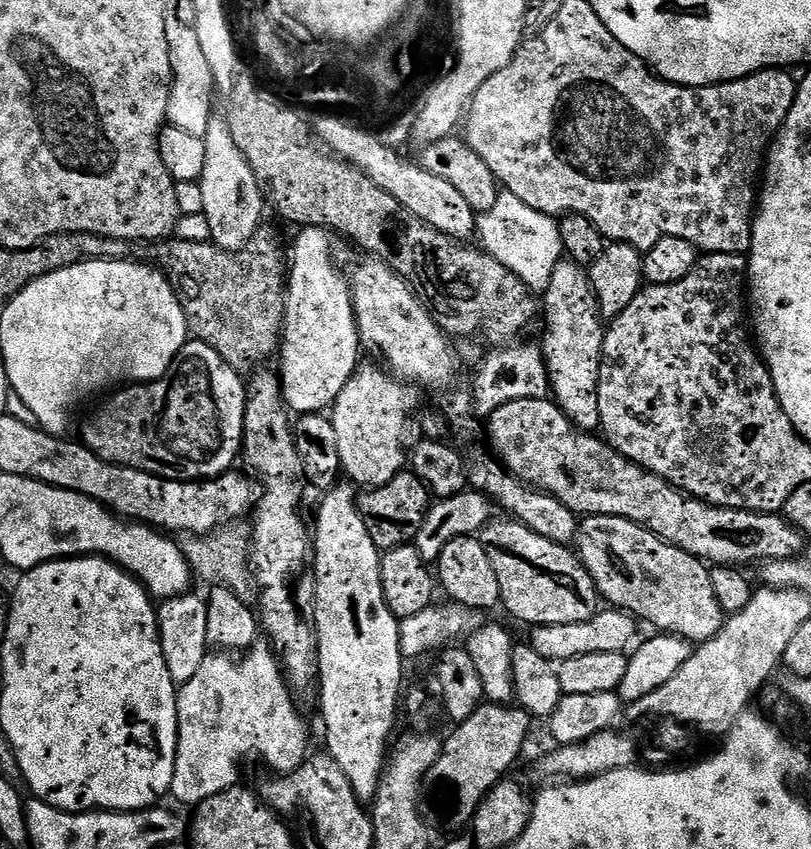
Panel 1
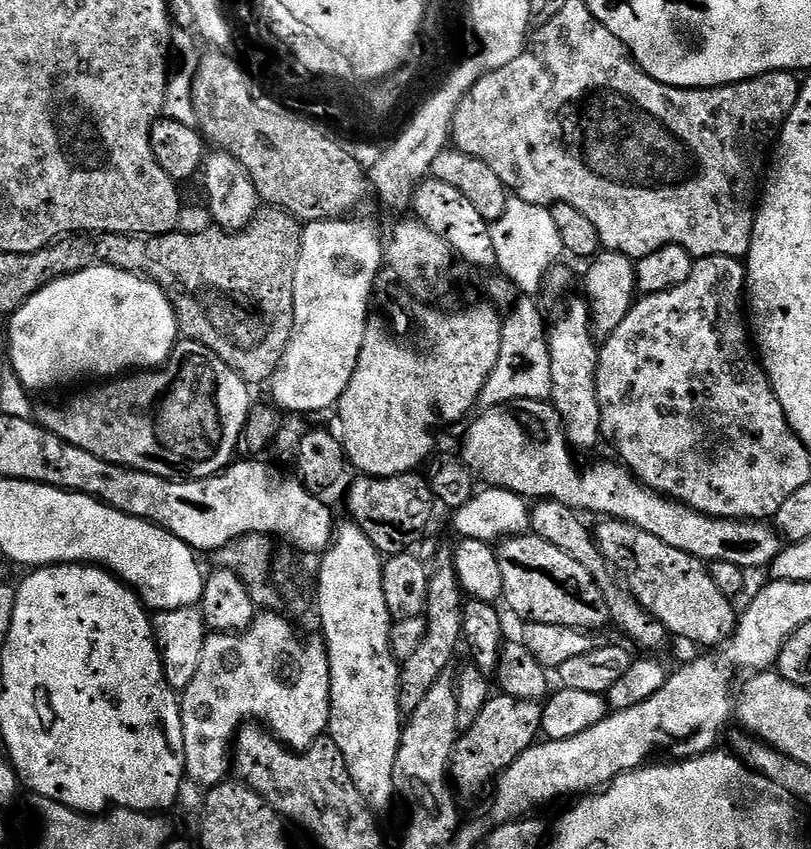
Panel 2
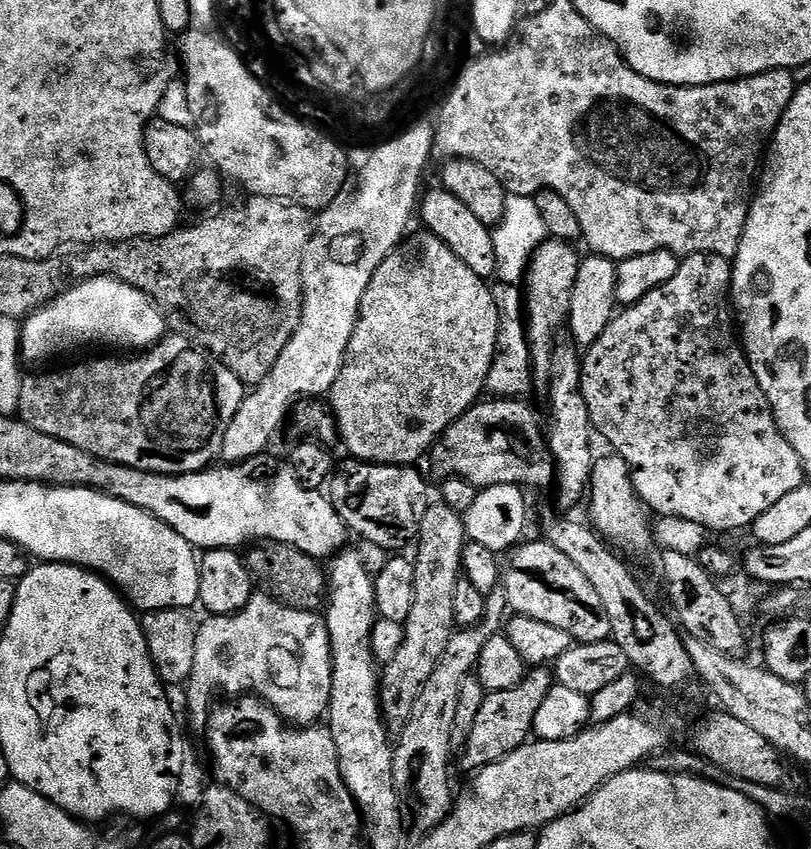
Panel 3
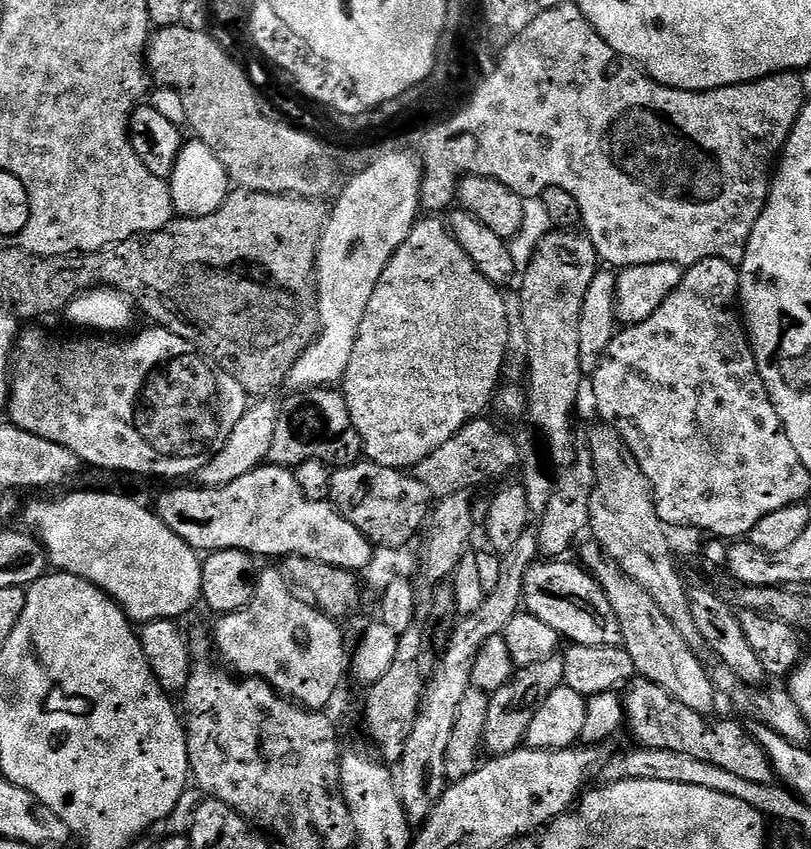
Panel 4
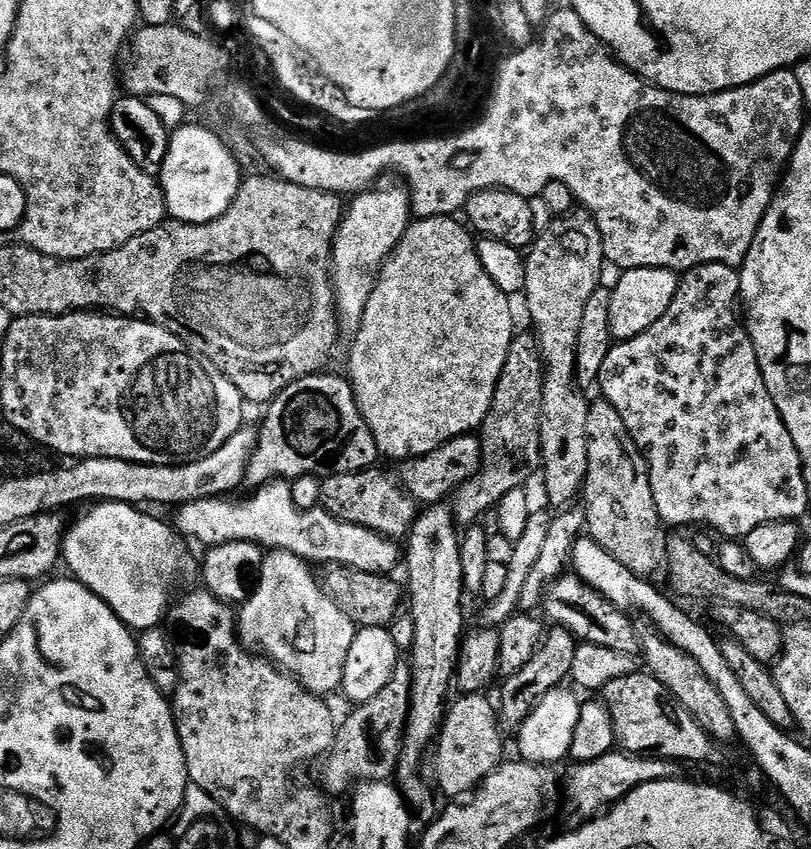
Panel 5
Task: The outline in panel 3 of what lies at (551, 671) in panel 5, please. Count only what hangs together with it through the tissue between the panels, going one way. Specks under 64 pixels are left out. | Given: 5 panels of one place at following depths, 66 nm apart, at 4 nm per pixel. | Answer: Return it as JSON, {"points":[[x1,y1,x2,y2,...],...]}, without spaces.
{"points":[[536,666,525,675,518,686,514,686,514,690,490,692,485,695,482,710,478,712,474,726,467,733,468,745,465,746,464,757,460,760,461,766,468,774,479,772,481,768,506,758,514,750,518,750,518,746,529,743,533,735,534,717,537,716,546,694,552,687,554,687,553,673,547,667]]}

